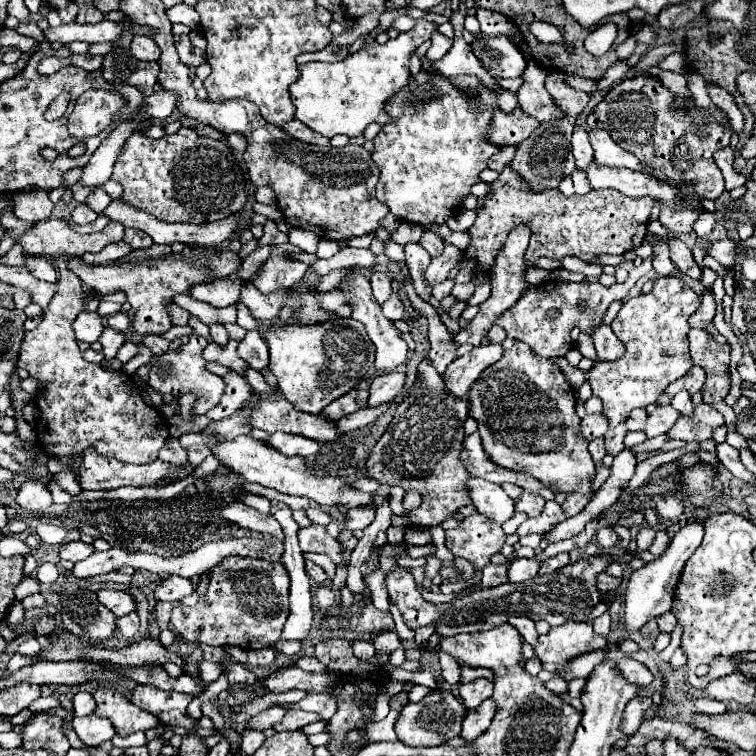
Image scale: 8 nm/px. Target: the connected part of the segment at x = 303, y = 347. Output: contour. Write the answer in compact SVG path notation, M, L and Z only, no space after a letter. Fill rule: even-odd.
M335 316L325 320L323 324L269 326L265 330L265 342L269 346L269 370L277 376L279 390L295 406L295 410L307 414L319 414L323 406L347 394L355 384L371 374L375 362L375 346L371 346L371 338L367 336L365 326L353 318Z

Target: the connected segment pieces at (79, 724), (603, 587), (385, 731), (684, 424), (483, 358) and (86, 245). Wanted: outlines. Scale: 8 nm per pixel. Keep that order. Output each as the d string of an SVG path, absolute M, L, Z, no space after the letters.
M89 714L83 718L73 718L71 724L85 746L99 746L101 742L111 740L115 734L115 728L111 726L111 722L107 722L107 718L95 716L95 714Z
M599 574L599 578L597 578L597 586L599 586L599 590L601 592L609 592L609 590L615 590L617 586L619 586L619 578L613 578L613 576L609 576L609 574Z
M391 710L381 722L375 722L369 726L366 731L367 736L371 742L381 742L381 740L397 740L395 732L393 732L393 724L399 718L399 710Z
M701 404L695 408L695 416L687 418L681 416L675 426L671 426L671 430L667 430L667 438L669 440L683 440L683 442L705 442L711 440L711 434L717 426L725 424L723 416L711 406L711 404Z
M483 342L481 346L473 348L469 354L453 360L443 376L445 386L451 394L467 400L467 392L471 388L471 384L479 378L479 374L491 366L493 362L497 362L503 356L503 346L501 344L493 344L493 342Z
M41 220L35 222L27 232L23 232L17 238L17 244L21 244L23 254L35 254L35 256L61 256L61 254L69 254L69 256L83 256L85 252L99 252L101 248L105 248L111 242L119 242L123 240L123 226L117 222L109 222L101 232L97 234L87 234L81 236L77 234L73 228L69 228L63 220Z

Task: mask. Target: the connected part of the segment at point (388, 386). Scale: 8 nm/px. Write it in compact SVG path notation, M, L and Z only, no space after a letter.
M397 370L375 376L371 386L369 386L371 394L369 394L369 400L367 400L365 408L373 408L373 406L381 406L381 404L391 402L399 394L403 384L405 384L405 374L397 372Z

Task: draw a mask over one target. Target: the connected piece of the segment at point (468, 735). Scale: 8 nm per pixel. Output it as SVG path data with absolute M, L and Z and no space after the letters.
M493 698L485 700L479 708L469 710L467 716L465 716L465 720L463 720L461 736L463 736L465 740L475 740L475 738L479 738L479 736L489 728L489 724L491 724L495 712L497 712L497 704L495 704Z

